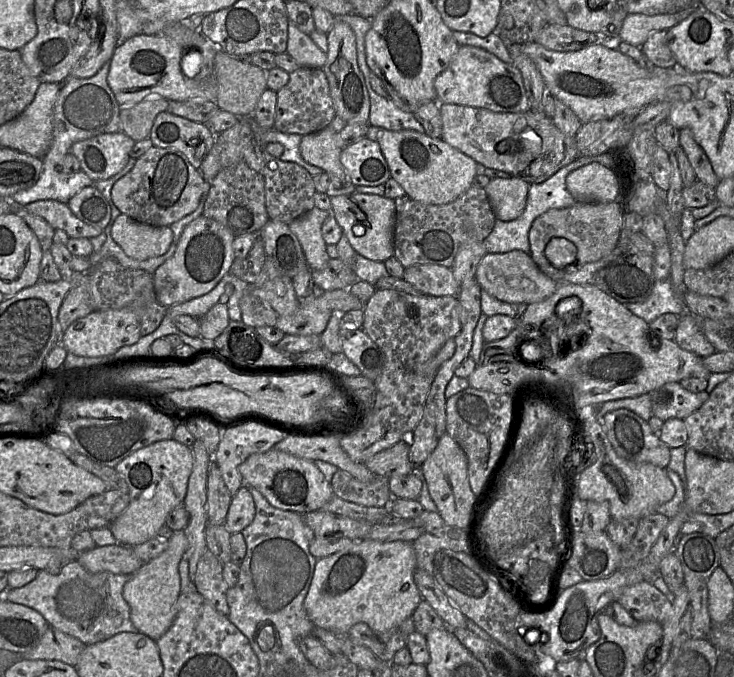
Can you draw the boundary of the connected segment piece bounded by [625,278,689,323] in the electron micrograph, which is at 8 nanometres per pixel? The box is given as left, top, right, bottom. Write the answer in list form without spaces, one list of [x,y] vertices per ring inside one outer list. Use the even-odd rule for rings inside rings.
[[[670,278],[655,281],[650,296],[640,303],[626,303],[626,307],[636,316],[651,323],[665,313],[681,315],[689,312],[682,295],[674,289]]]

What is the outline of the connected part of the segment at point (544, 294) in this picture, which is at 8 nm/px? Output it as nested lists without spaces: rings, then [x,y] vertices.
[[[520,250],[487,253],[476,268],[475,280],[489,295],[511,304],[530,304],[543,301],[555,292],[558,285],[539,269],[528,253]]]

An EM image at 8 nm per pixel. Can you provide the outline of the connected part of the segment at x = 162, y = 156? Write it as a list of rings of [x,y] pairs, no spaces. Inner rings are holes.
[[[153,146],[136,159],[130,172],[115,182],[111,200],[122,214],[139,223],[170,226],[196,210],[206,182],[184,154],[176,149]]]

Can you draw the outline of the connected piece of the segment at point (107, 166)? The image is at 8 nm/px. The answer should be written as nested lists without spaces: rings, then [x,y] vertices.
[[[119,131],[75,142],[70,152],[78,159],[81,171],[98,182],[114,176],[126,166],[134,144],[132,138]]]

